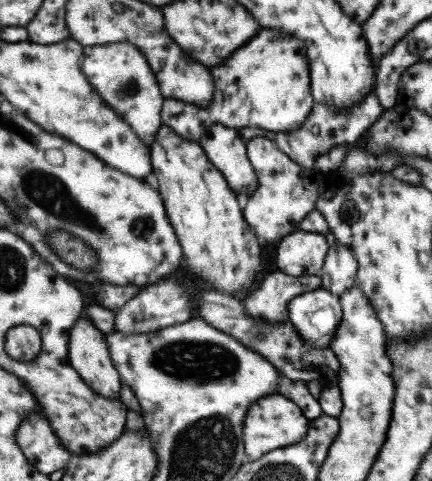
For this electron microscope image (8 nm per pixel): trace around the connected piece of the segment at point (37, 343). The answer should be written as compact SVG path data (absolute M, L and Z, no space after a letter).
M21 324L6 336L8 354L15 360L23 362L35 360L41 354L43 346L42 334L33 326Z

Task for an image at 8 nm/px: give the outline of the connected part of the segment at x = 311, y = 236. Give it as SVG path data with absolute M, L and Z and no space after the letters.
M297 230L277 244L277 266L291 276L319 275L328 248L324 235Z

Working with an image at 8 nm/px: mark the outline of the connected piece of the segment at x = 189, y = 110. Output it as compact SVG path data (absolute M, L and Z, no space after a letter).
M263 30L247 48L241 48L241 52L235 52L231 60L227 60L223 66L213 68L215 78L215 98L211 106L192 106L187 103L167 100L162 112L162 120L165 125L173 128L173 131L180 133L190 141L200 141L204 132L213 124L224 124L229 128L255 127L273 132L297 131L303 126L305 119L312 112L315 102L311 94L311 73L307 54L305 54L305 41L301 42L295 36L283 34L279 30Z

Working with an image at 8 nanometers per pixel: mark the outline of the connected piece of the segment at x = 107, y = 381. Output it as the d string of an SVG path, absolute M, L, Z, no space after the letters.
M82 314L77 319L77 326L71 331L71 341L69 341L69 360L72 361L73 368L80 372L80 375L92 385L101 395L110 400L119 400L121 398L121 389L123 389L123 377L117 370L116 364L112 359L112 352L109 348L108 340L104 333L87 314Z

